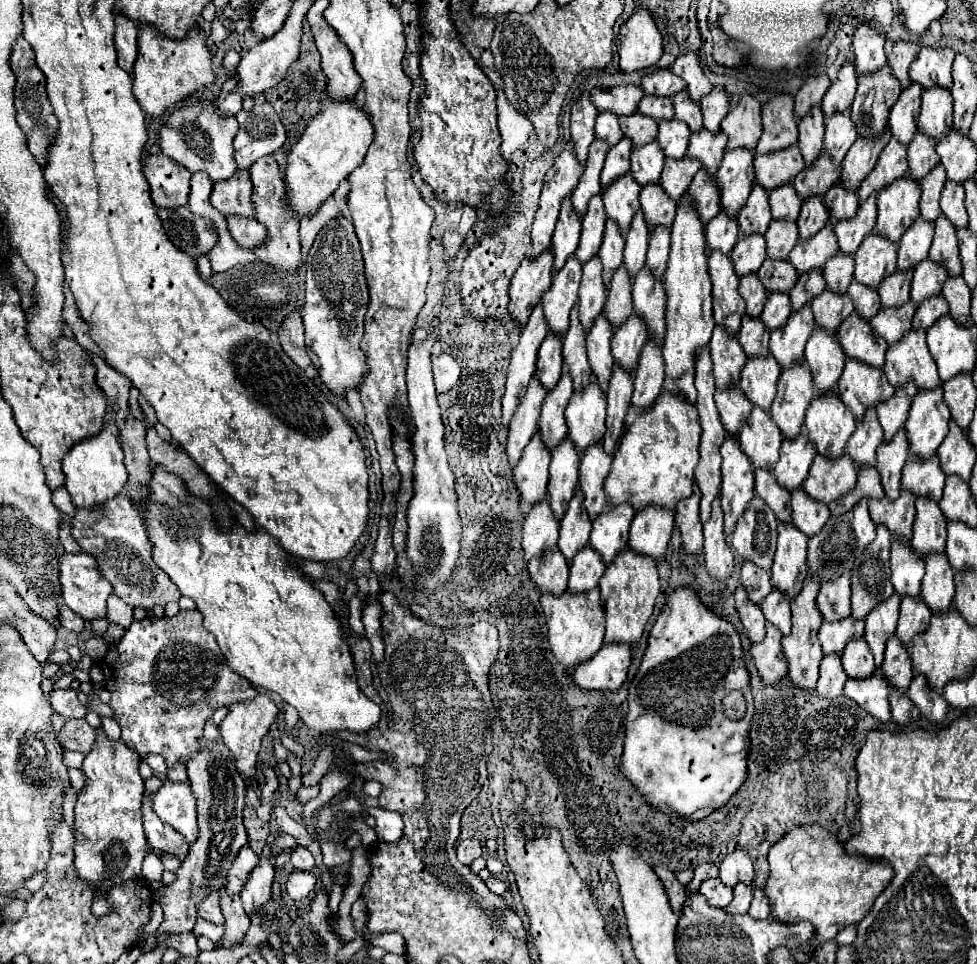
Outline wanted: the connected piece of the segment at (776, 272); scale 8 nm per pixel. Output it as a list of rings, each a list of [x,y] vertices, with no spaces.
[[[764,260],[764,264],[760,266],[760,270],[756,274],[768,292],[790,294],[790,290],[794,288],[794,284],[798,280],[798,274],[796,274],[796,270],[792,270],[790,262]]]

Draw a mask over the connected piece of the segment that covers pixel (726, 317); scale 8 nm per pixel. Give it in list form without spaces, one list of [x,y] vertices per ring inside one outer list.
[[[710,252],[708,272],[712,278],[714,320],[730,336],[736,336],[740,330],[740,320],[744,316],[744,300],[738,294],[740,278],[736,278],[730,258],[720,252]]]

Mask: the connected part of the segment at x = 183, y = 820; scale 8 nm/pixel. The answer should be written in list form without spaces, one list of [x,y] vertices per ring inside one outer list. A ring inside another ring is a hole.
[[[164,780],[164,786],[154,796],[154,812],[164,824],[170,824],[176,832],[180,832],[188,844],[196,842],[196,798],[190,792],[190,782],[176,784]]]

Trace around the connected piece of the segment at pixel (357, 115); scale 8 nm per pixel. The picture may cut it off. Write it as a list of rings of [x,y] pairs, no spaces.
[[[336,100],[330,102],[322,112],[318,112],[288,154],[286,190],[290,210],[294,210],[296,216],[314,214],[332,196],[340,180],[346,178],[356,166],[360,166],[372,140],[372,118],[354,100]]]

